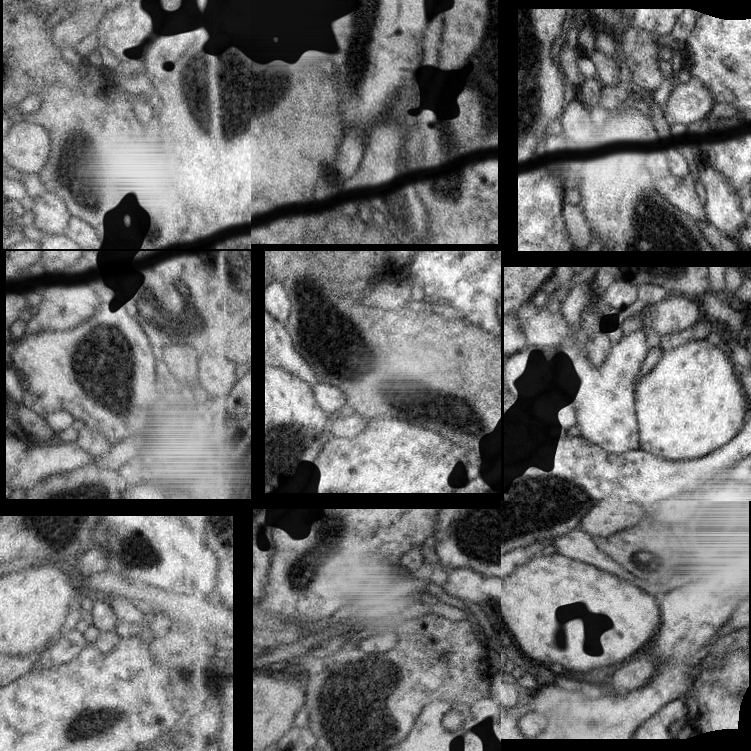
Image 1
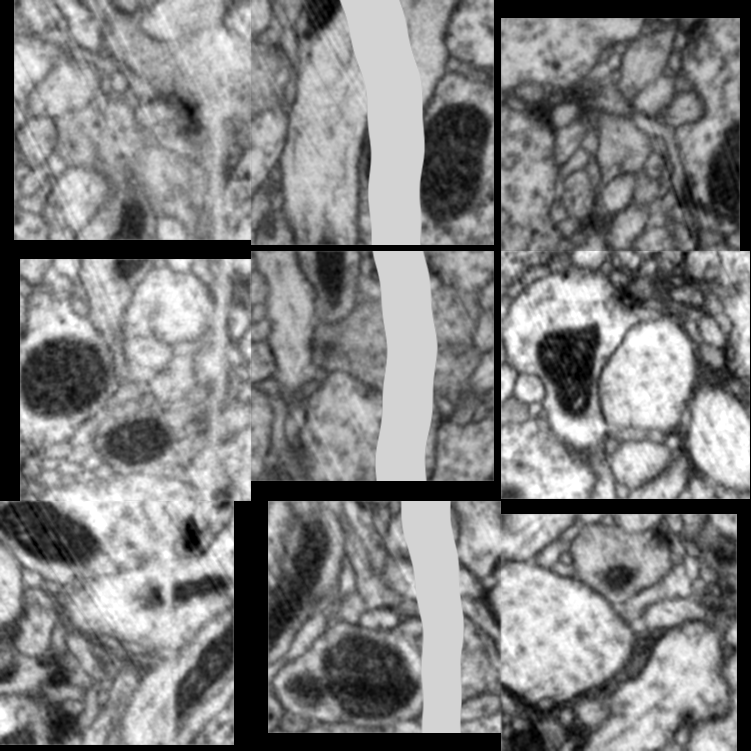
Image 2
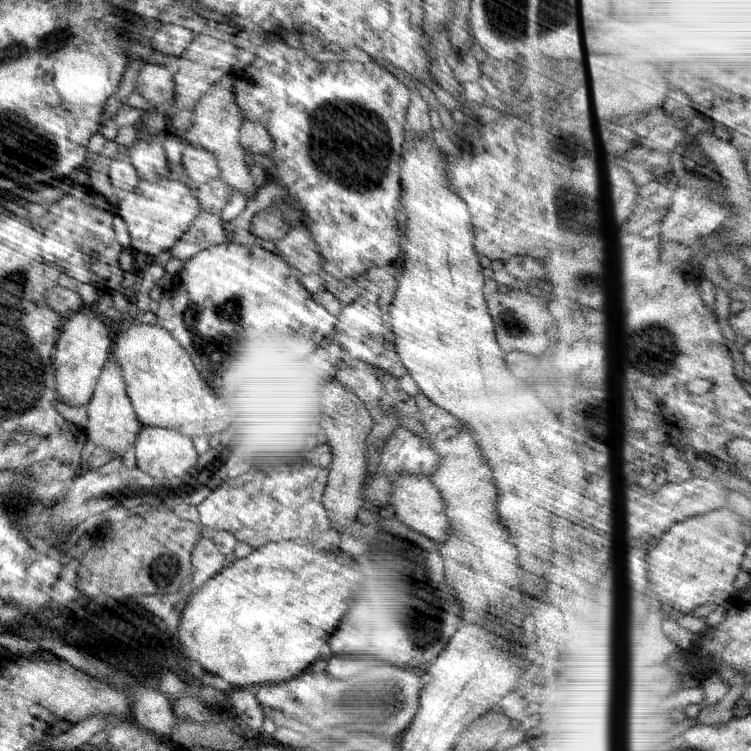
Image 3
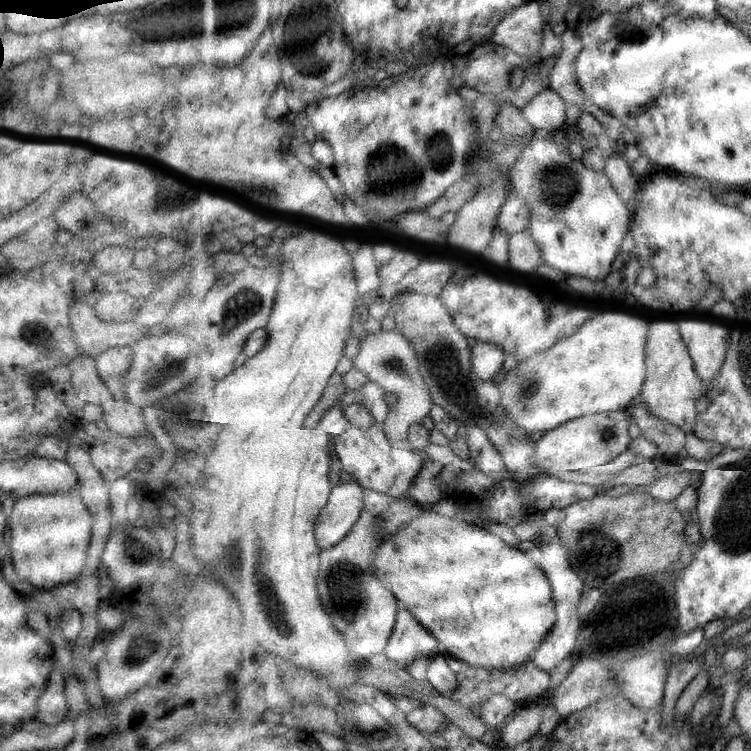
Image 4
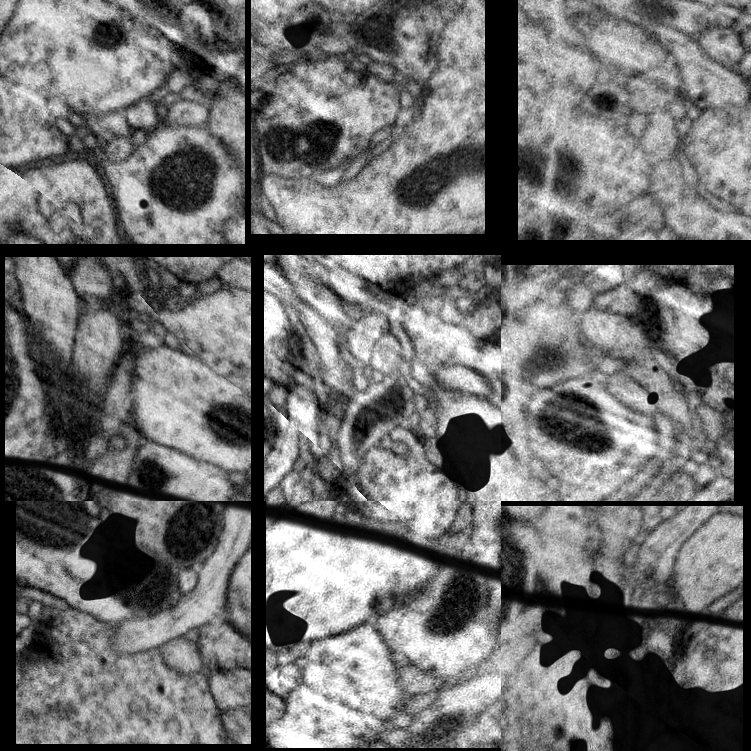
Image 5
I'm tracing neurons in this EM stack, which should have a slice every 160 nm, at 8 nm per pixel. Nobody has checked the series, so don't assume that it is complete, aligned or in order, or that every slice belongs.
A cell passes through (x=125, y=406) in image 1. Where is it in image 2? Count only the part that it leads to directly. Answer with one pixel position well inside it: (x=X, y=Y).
(x=35, y=391)

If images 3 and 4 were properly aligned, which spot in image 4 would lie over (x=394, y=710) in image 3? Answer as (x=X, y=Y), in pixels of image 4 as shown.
(x=382, y=685)

